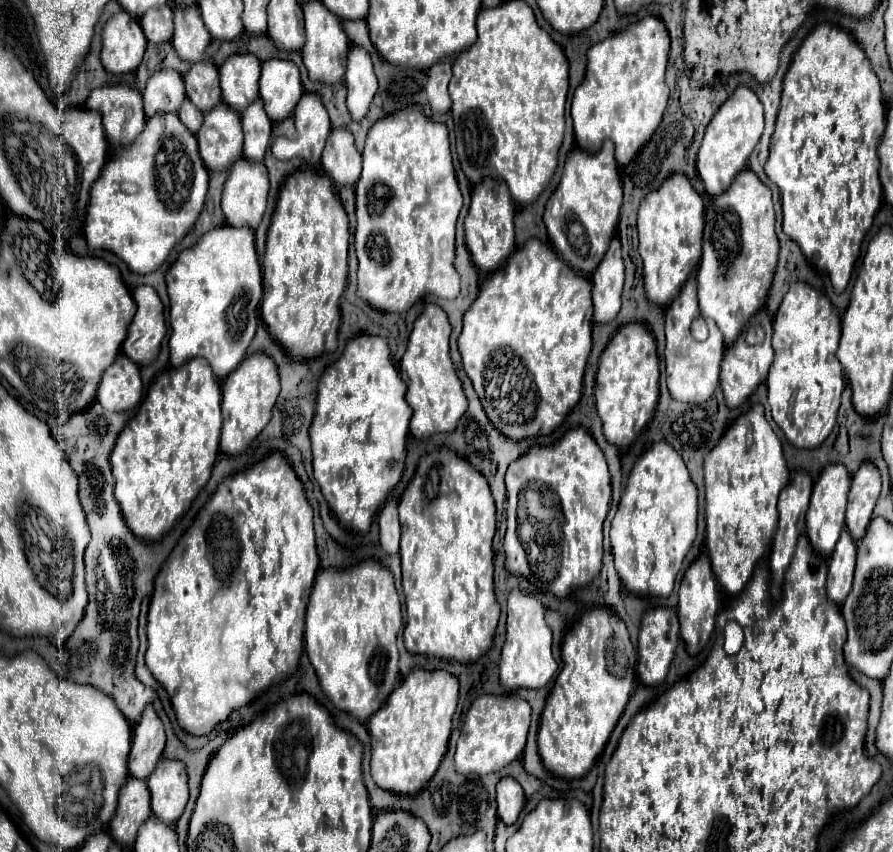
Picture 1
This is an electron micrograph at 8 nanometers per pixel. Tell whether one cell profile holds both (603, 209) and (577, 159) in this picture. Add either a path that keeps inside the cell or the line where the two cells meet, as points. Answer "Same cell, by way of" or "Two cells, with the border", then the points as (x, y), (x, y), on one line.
Same cell, by way of (595, 201)

